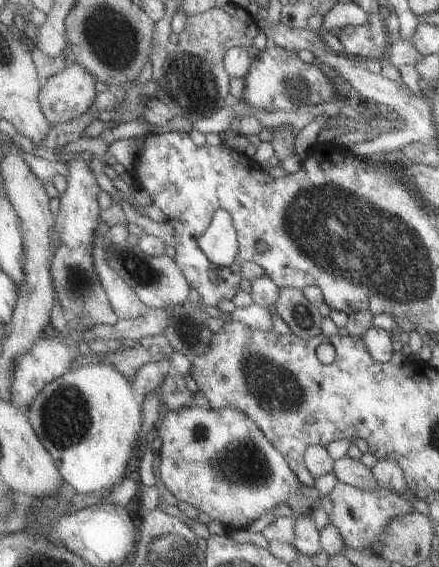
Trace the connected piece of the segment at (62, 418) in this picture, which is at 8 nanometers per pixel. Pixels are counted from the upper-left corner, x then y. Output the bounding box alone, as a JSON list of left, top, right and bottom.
[27,364,142,494]

